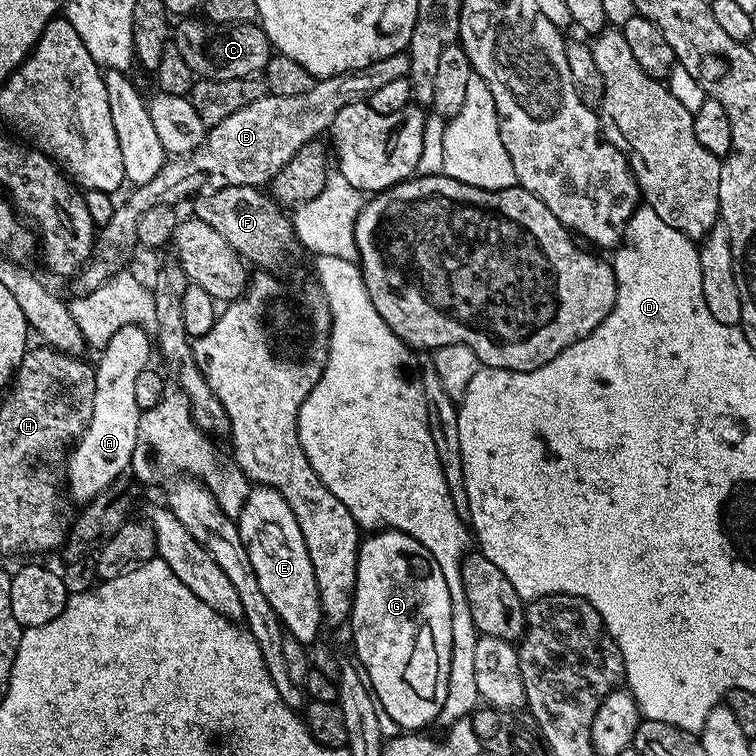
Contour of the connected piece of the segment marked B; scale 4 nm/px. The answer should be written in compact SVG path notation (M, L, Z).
M405 51L399 52L358 70L321 77L315 86L303 94L293 97L265 94L213 125L199 147L188 155L165 159L163 168L149 183L133 187L130 196L117 205L110 222L99 229L94 245L95 258L71 277L73 293L76 296L90 294L125 267L124 255L137 247L138 221L146 210L158 205L177 207L189 195L192 198L203 192L226 189L227 186L262 188L266 183L269 185L302 146L319 139L331 129L334 118L343 107L367 101L370 94L390 82L405 79L408 72L408 55Z

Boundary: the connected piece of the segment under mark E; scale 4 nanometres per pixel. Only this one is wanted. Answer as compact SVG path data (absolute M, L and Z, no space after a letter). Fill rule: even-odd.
M253 487L240 511L238 525L254 576L285 633L306 646L317 643L322 617L314 566L302 530L298 530L298 518L294 518L294 510L290 510L286 498L273 488Z

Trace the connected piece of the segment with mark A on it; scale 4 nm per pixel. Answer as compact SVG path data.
M131 324L130 326L120 327L118 332L112 335L107 343L101 349L101 356L95 363L95 392L94 392L94 410L91 412L91 421L88 423L84 433L77 444L73 447L74 452L69 453L66 460L64 474L66 484L72 487L72 496L79 502L87 502L93 496L102 491L106 486L110 486L115 480L121 479L121 476L131 467L133 454L138 450L139 440L138 426L140 425L140 407L135 401L135 379L138 378L142 370L149 367L150 348L152 352L151 337L141 325Z

